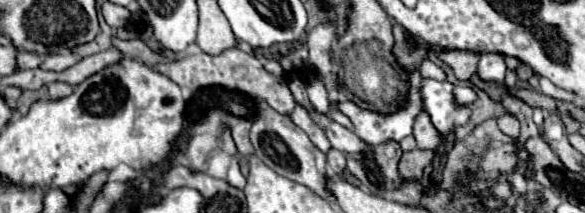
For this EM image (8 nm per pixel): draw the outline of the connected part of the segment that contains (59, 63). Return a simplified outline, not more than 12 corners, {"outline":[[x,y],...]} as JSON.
{"outline":[[50,53],[42,67],[48,71],[66,71],[78,63],[74,53]]}

